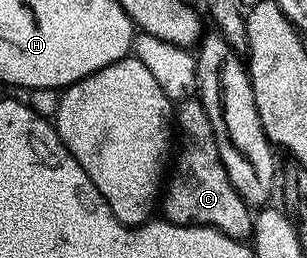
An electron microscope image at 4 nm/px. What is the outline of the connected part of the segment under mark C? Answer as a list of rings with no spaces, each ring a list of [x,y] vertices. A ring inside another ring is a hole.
[[[186,100],[177,107],[176,130],[180,141],[176,146],[172,173],[160,198],[161,213],[162,210],[166,213],[163,214],[165,221],[174,226],[209,226],[230,238],[253,239],[255,215],[236,192],[228,176],[228,168],[224,168],[224,160],[214,135],[214,119],[208,116],[202,101]]]

